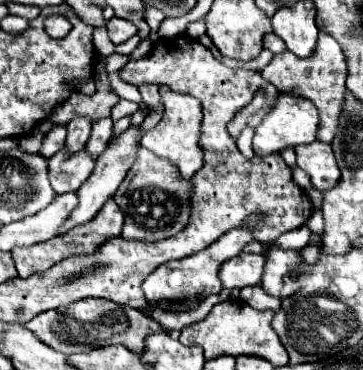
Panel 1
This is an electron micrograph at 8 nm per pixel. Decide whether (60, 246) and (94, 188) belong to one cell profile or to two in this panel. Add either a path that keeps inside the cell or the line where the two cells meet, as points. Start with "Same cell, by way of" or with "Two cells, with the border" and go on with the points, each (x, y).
Two cells, with the border (58, 235), (64, 235), (75, 227), (90, 223), (95, 218), (95, 215), (99, 214), (103, 205), (110, 198), (113, 198)

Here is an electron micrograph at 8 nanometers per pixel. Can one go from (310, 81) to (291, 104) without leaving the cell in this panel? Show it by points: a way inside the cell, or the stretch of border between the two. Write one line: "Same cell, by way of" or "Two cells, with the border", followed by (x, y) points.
Two cells, with the border (280, 92), (294, 92), (315, 104), (320, 115), (317, 140)

